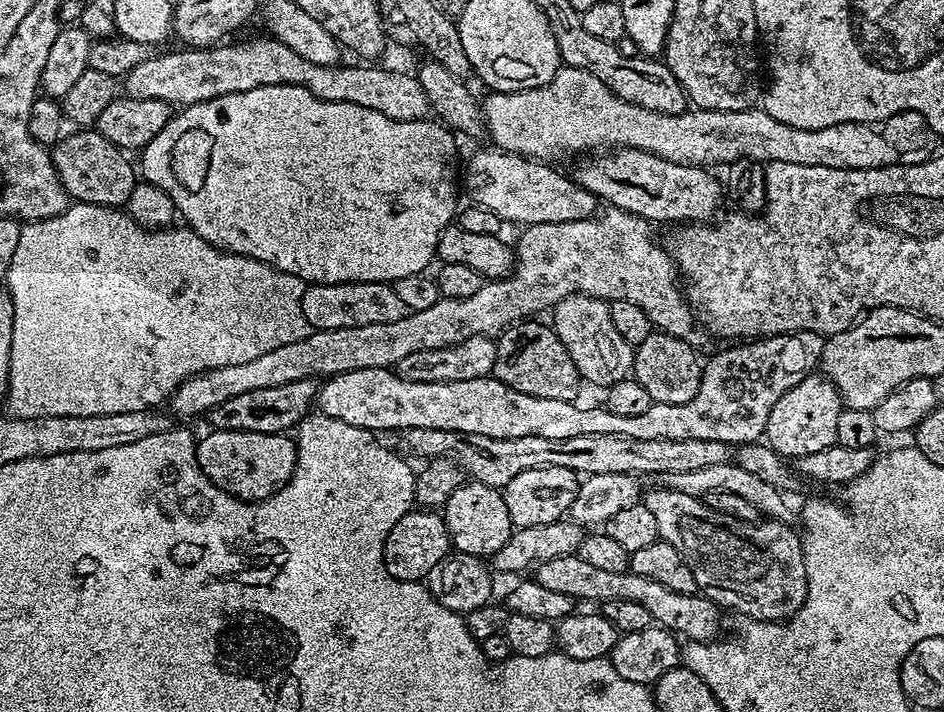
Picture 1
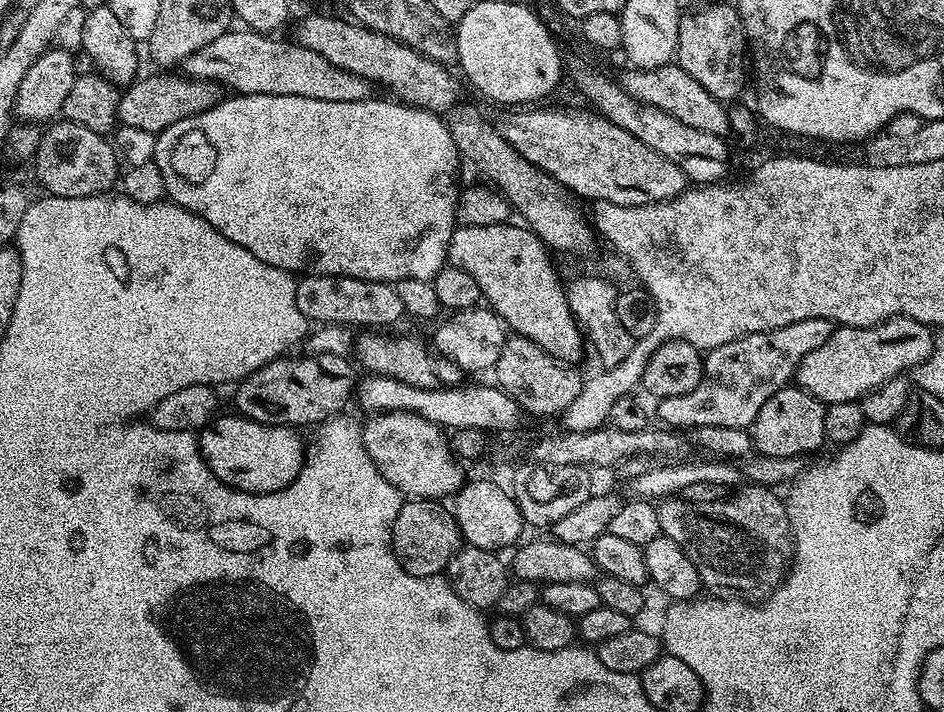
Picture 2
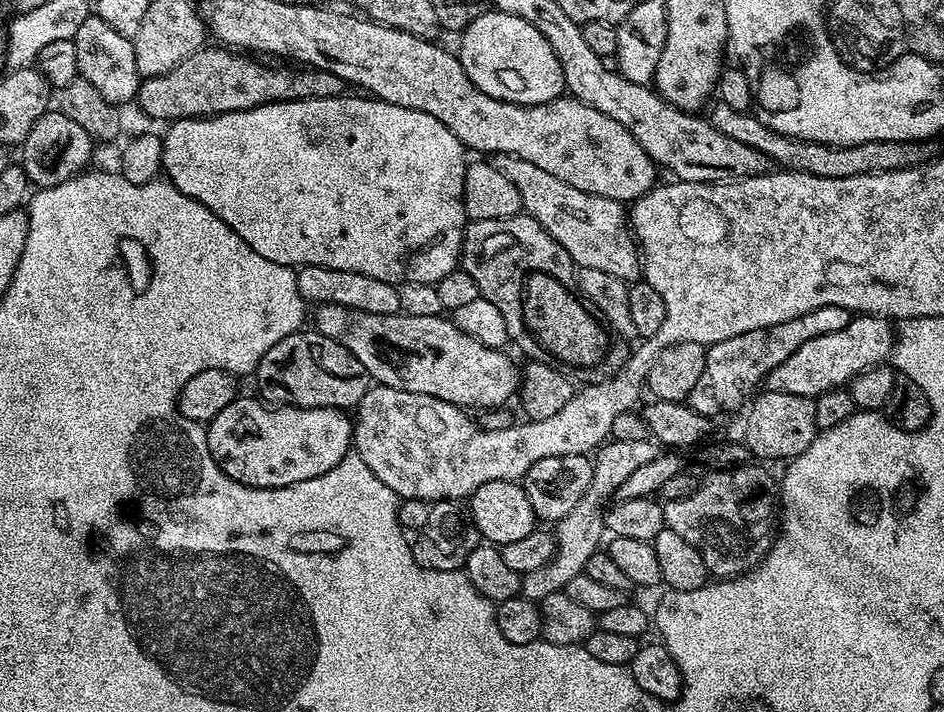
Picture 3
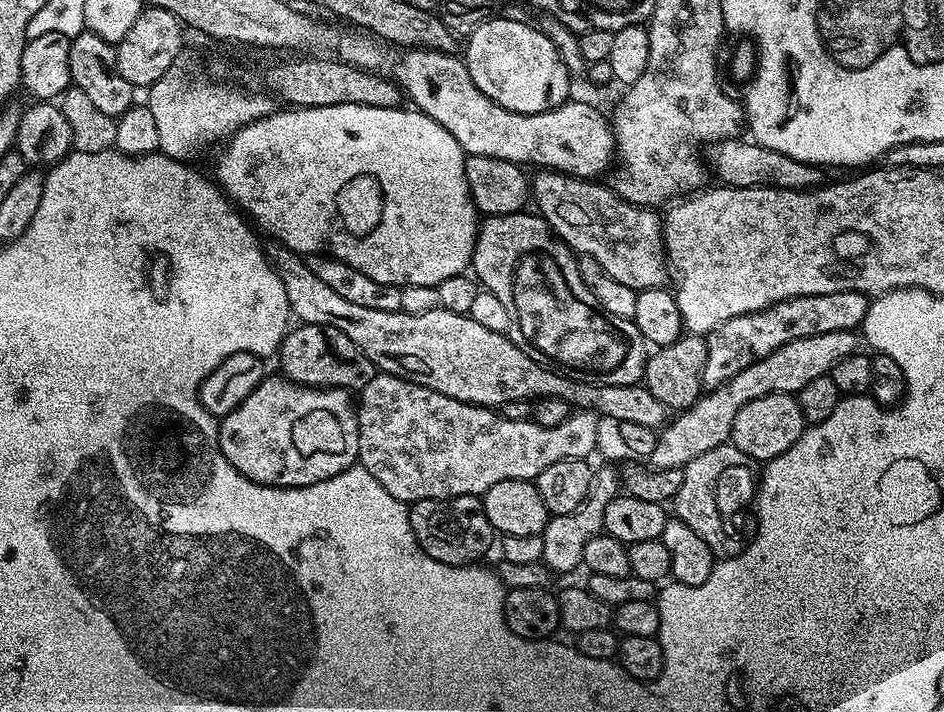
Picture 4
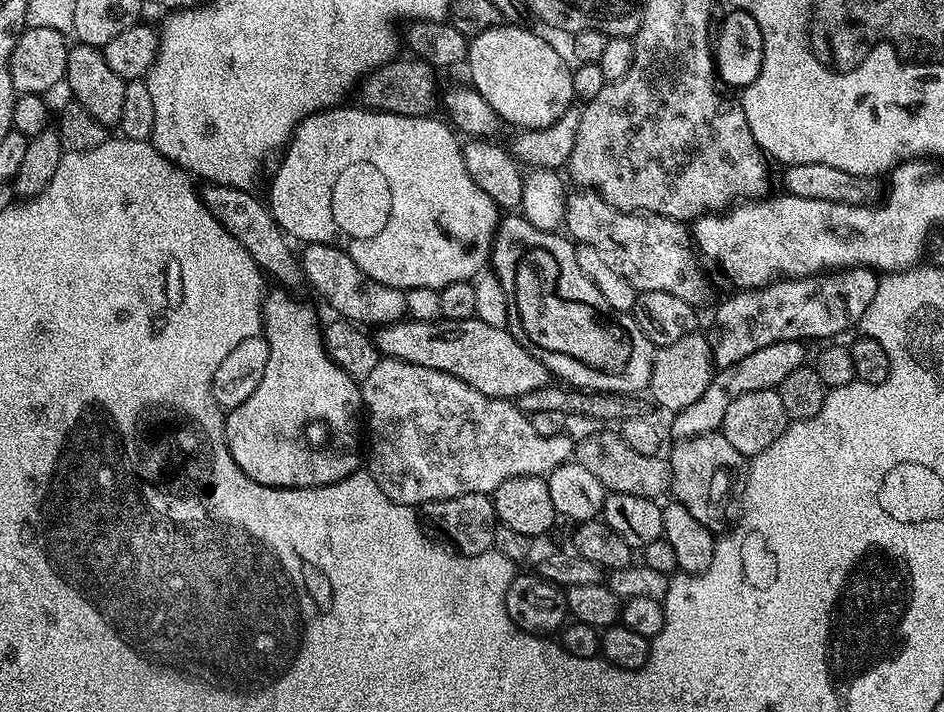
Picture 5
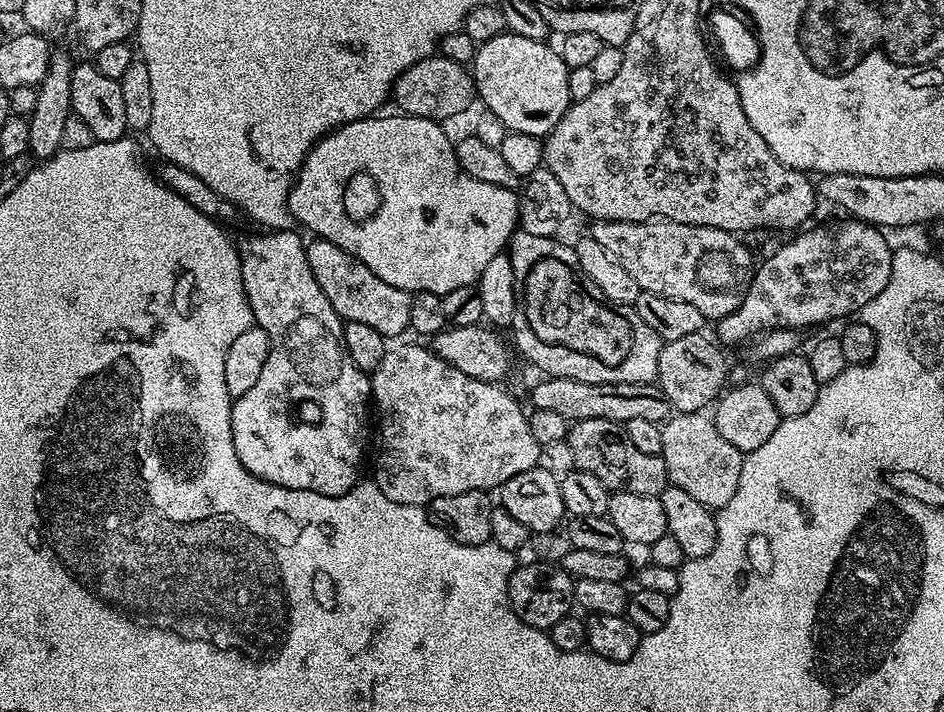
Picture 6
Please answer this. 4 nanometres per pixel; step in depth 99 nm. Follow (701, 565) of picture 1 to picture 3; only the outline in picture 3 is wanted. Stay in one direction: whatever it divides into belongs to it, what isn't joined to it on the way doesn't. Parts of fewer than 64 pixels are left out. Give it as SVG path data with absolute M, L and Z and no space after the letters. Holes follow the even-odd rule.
M749 462L739 466L729 467L727 470L712 470L705 480L701 479L686 498L669 500L664 504L664 523L674 534L682 534L686 542L705 553L729 552L732 556L740 556L748 552L748 560L712 560L707 561L708 571L716 578L735 578L751 572L754 566L759 565L772 549L774 528L772 532L772 511L778 508L778 496L774 491L774 480L767 472L767 467L756 462Z

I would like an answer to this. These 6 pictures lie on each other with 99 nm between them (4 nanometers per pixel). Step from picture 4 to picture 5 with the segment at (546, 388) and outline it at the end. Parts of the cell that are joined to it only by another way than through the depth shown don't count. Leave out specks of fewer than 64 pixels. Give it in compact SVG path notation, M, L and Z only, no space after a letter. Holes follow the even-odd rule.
M205 183L203 187L199 189L200 199L214 214L217 222L243 246L247 259L251 263L253 260L262 271L270 272L276 279L281 280L284 283L281 285L285 289L296 290L300 283L302 285L305 283L299 255L295 251L292 253L293 245L289 237L278 226L267 203L261 197L259 200L255 196L255 191L225 184ZM411 318L396 321L395 324L385 324L377 327L374 332L376 347L385 357L402 362L410 362L414 366L426 366L430 370L438 370L474 386L487 396L499 400L512 400L526 394L530 390L547 388L550 384L548 368L529 349L520 343L519 339L508 328L486 326L486 322L475 318L470 320L438 319L430 322L418 322Z

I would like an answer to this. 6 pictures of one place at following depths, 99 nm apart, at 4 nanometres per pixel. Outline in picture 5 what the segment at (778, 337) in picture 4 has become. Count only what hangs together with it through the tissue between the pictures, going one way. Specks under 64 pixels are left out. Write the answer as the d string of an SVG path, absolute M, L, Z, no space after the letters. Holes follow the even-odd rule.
M842 268L815 276L773 280L763 288L737 291L716 312L716 333L711 333L712 362L717 369L734 366L748 354L776 342L836 338L847 328L856 328L874 299L880 280L871 268Z

